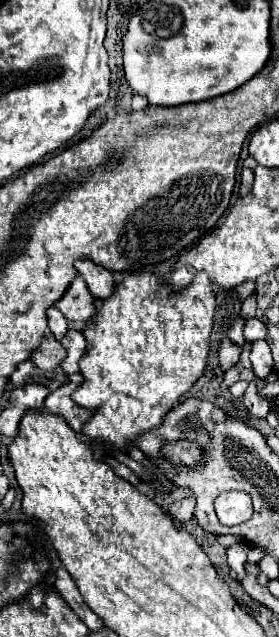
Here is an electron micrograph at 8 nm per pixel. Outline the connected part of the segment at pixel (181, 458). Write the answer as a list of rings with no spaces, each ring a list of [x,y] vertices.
[[[188,440],[166,444],[164,456],[170,458],[176,464],[196,464],[202,460],[202,452],[196,444],[190,444]]]

